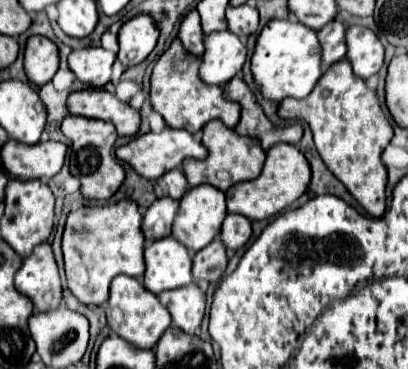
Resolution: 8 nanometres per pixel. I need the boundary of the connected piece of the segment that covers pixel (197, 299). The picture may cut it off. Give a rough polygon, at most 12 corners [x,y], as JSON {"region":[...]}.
{"region":[[197,284],[167,290],[159,300],[173,324],[193,334],[207,300]]}

